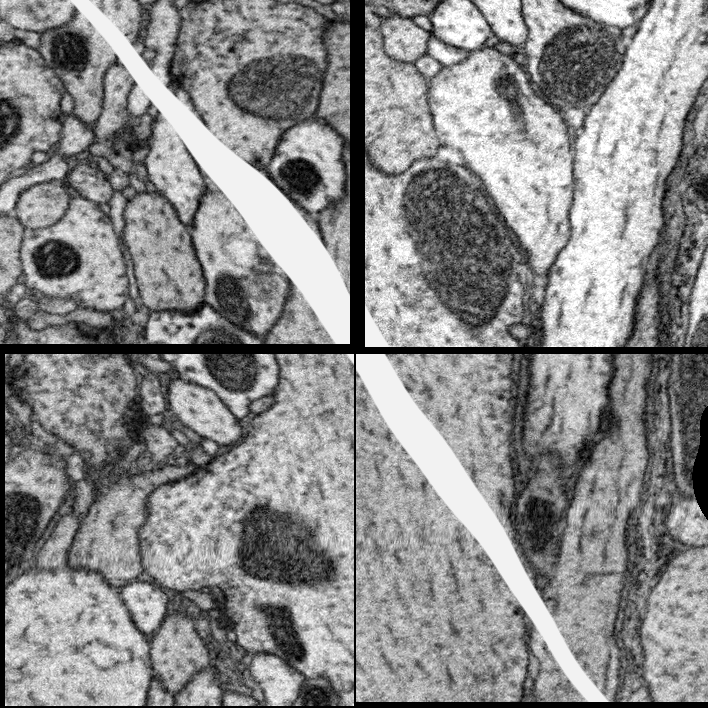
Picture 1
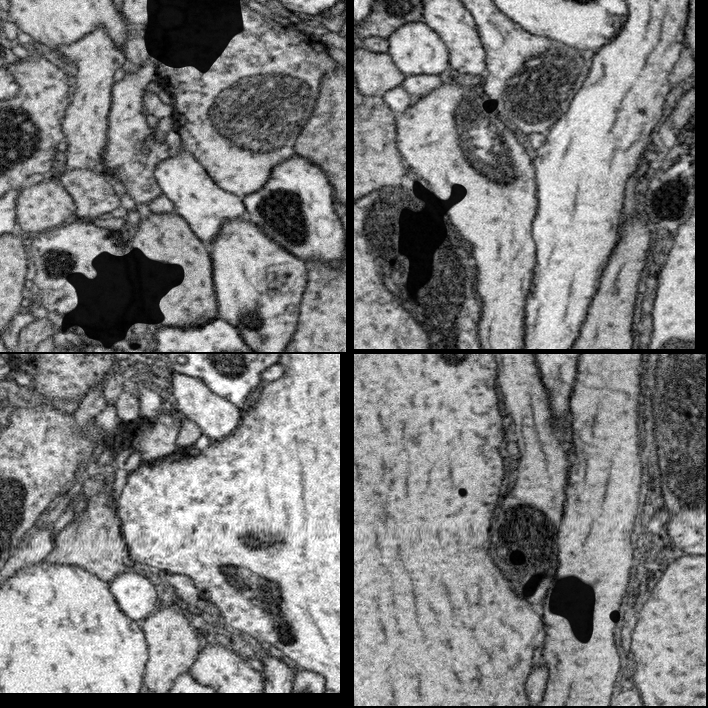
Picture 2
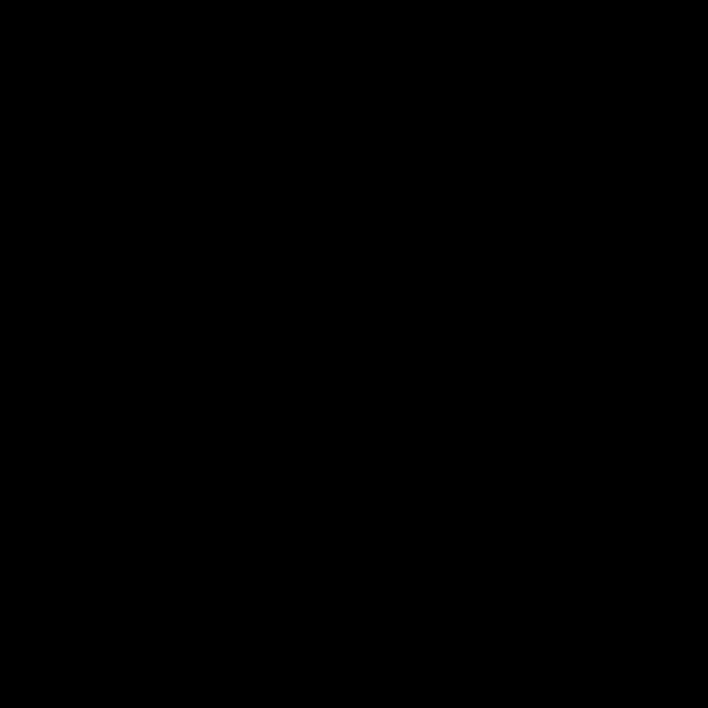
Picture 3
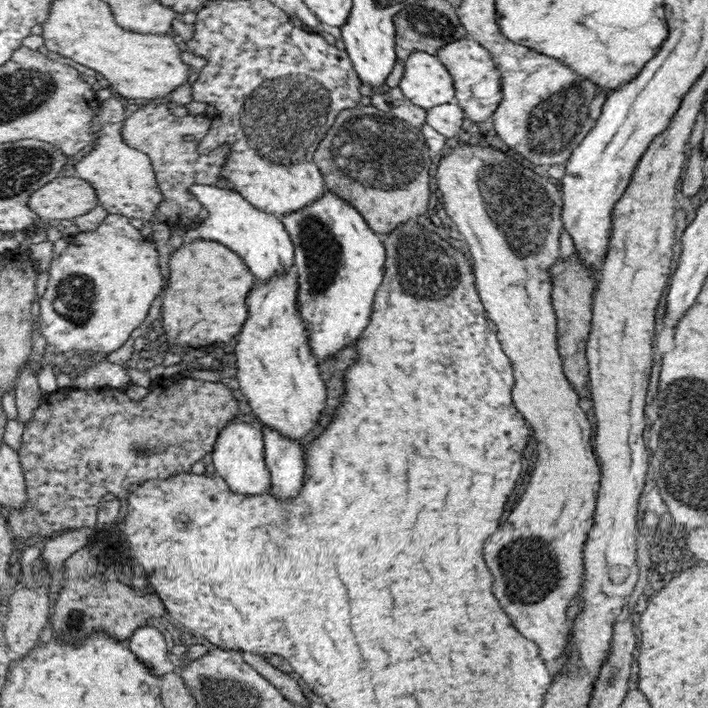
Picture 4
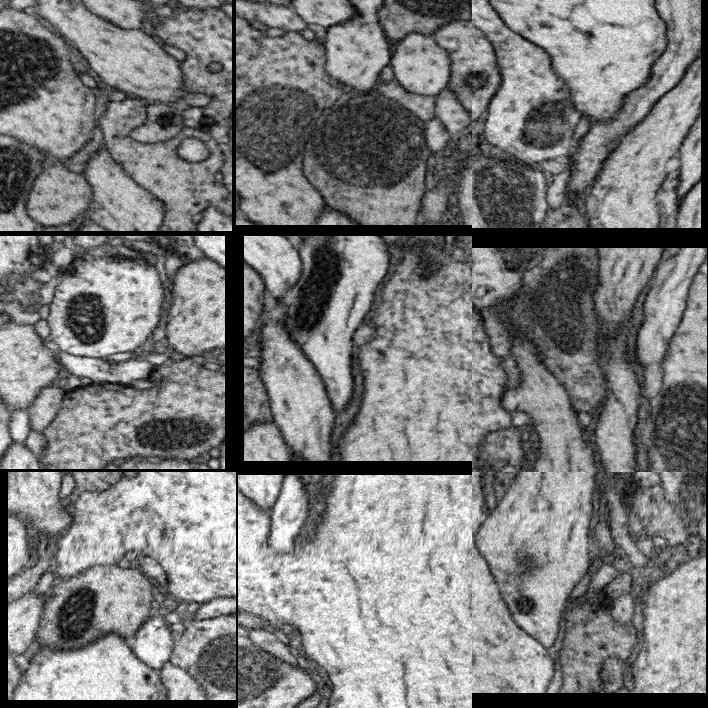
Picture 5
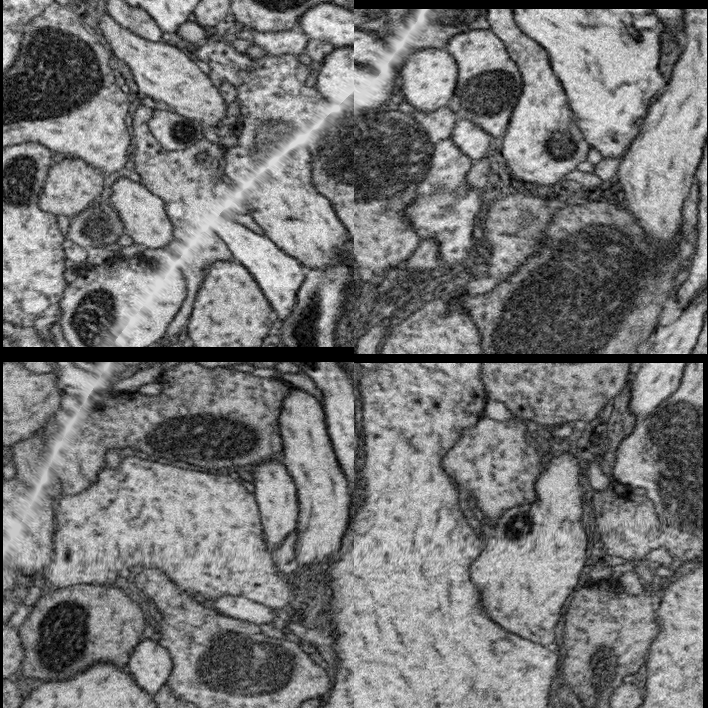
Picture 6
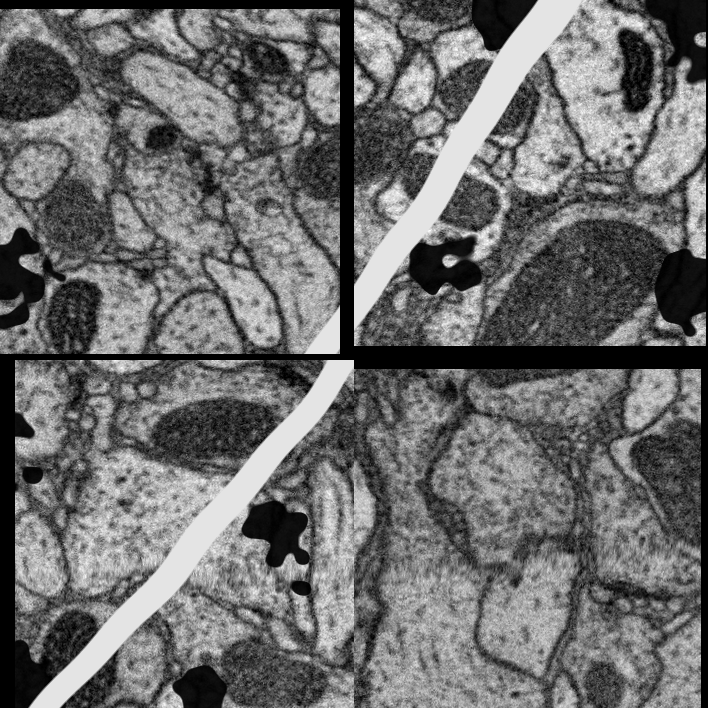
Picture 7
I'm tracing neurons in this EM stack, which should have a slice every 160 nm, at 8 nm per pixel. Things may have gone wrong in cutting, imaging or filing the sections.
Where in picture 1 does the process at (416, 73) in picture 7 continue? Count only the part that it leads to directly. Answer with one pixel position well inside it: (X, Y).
(455, 21)

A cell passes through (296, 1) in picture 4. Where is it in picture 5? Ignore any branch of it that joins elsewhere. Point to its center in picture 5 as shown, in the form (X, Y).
(273, 16)

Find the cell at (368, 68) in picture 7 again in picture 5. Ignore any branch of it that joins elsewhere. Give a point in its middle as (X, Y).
(322, 1)

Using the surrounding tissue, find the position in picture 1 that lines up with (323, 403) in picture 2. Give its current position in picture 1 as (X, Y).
(331, 425)

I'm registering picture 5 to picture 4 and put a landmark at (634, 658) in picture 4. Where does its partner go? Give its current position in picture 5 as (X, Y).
(629, 654)

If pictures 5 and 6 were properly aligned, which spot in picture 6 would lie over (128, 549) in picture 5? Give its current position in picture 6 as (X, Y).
(123, 558)

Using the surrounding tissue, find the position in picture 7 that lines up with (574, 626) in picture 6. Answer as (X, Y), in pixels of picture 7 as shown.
(572, 660)

